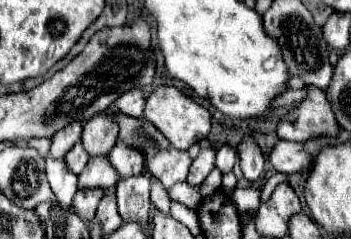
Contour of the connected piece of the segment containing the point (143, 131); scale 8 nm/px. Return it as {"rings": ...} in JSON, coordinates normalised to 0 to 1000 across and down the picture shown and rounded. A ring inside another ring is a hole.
{"rings":[[[339,469],[328,477],[328,494],[333,494],[333,519],[339,519],[339,536],[345,536],[345,544],[339,544],[339,586],[356,586],[362,603],[390,611],[390,619],[407,636],[425,720],[470,778],[470,795],[487,787],[487,778],[504,770],[504,762],[527,762],[533,720],[538,720],[538,695],[544,695],[544,678],[550,678],[544,653],[538,653],[538,636],[499,628],[499,619],[481,603],[481,586],[476,586],[425,502],[413,502],[413,494],[373,494],[373,485],[339,477]]]}

